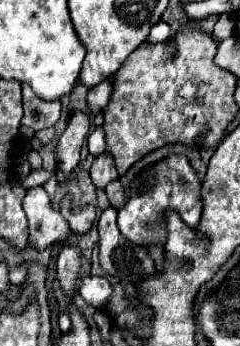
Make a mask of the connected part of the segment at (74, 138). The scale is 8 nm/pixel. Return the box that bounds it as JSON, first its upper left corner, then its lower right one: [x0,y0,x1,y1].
[57,110,91,176]

